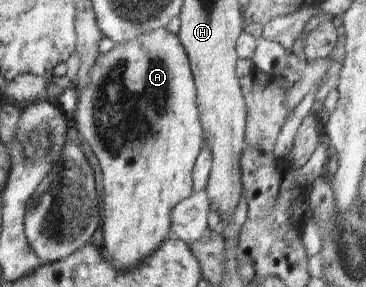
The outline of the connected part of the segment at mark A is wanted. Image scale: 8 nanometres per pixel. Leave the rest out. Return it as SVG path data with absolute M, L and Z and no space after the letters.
M165 28L155 29L100 54L89 71L89 82L78 95L72 125L91 146L103 172L101 227L105 249L116 269L135 268L169 237L171 211L192 195L192 172L205 145L191 65L177 35Z

